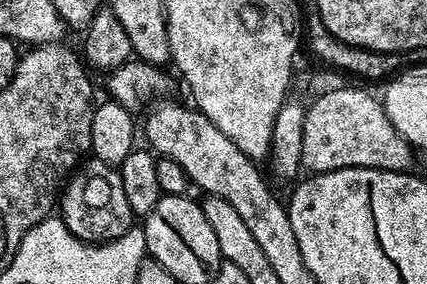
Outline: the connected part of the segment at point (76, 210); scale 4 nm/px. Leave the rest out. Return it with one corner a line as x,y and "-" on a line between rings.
96,161
86,162
64,184
59,199
59,215
67,229
71,229
71,233
85,243
109,243
123,237
123,233
127,233
127,229
135,223
131,205
127,205
127,197
123,193
120,170

